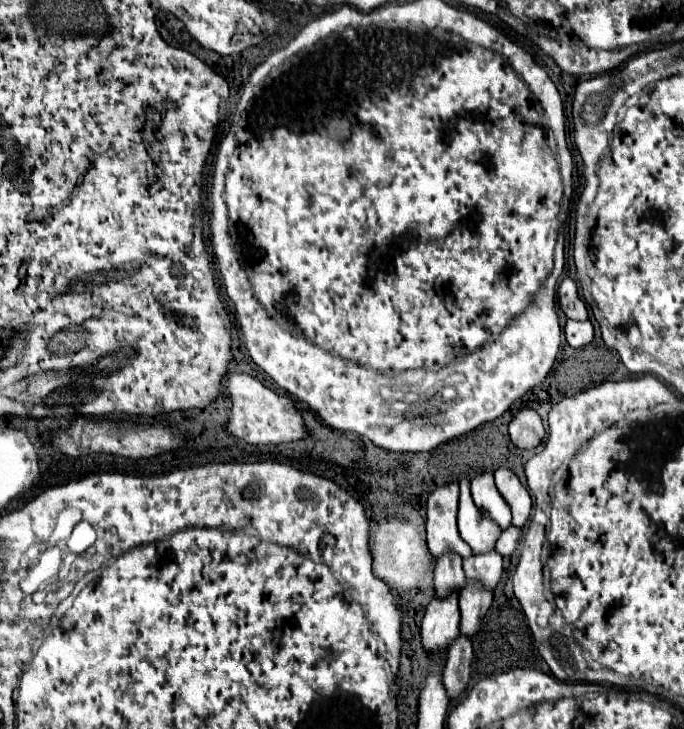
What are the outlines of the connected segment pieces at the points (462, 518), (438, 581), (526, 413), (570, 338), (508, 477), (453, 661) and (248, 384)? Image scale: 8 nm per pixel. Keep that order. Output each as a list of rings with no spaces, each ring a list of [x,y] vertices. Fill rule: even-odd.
[[[463,478],[461,482],[461,496],[459,496],[459,534],[461,538],[473,548],[473,554],[489,552],[497,536],[501,534],[501,528],[489,520],[489,516],[481,516],[481,510],[473,504],[471,490],[469,490],[469,478]]]
[[[447,552],[439,556],[435,562],[435,592],[445,596],[455,588],[465,586],[465,572],[461,566],[461,558],[455,552]]]
[[[521,410],[509,424],[511,442],[521,450],[535,450],[545,436],[543,422],[535,410]]]
[[[567,320],[565,324],[565,340],[573,348],[581,348],[593,342],[593,324],[589,320]]]
[[[509,468],[495,470],[495,484],[497,484],[497,490],[501,492],[501,496],[511,506],[513,524],[523,526],[529,520],[531,504],[533,504],[527,488],[519,482],[517,474],[513,470],[509,470]]]
[[[459,634],[449,646],[445,670],[443,670],[443,684],[451,698],[457,698],[461,690],[467,686],[469,672],[471,672],[471,658],[473,658],[471,638]]]
[[[229,373],[226,384],[233,405],[227,428],[235,438],[241,438],[249,444],[281,444],[301,440],[305,436],[305,422],[297,410],[297,404],[289,396],[275,394],[257,378],[244,373]]]

